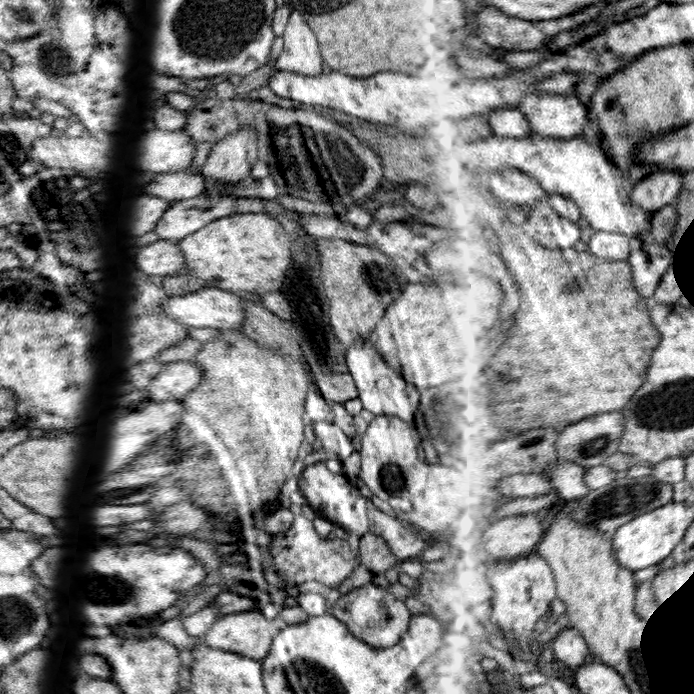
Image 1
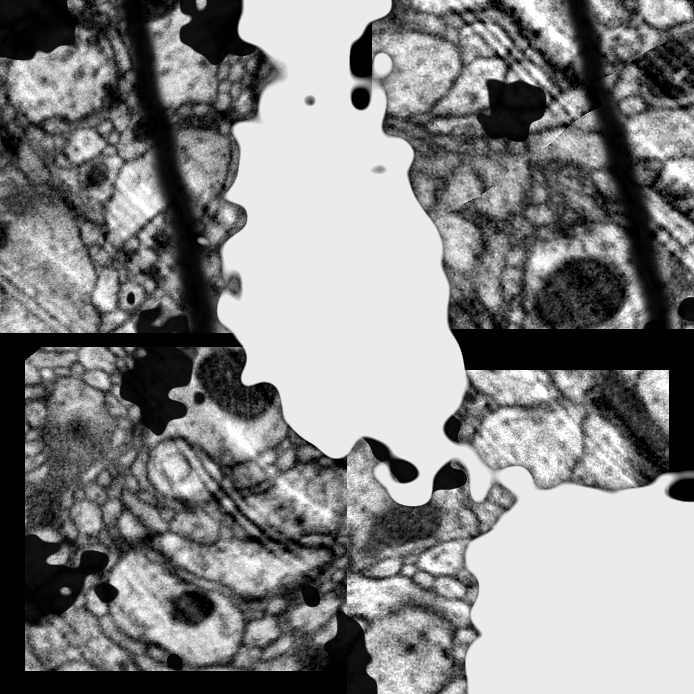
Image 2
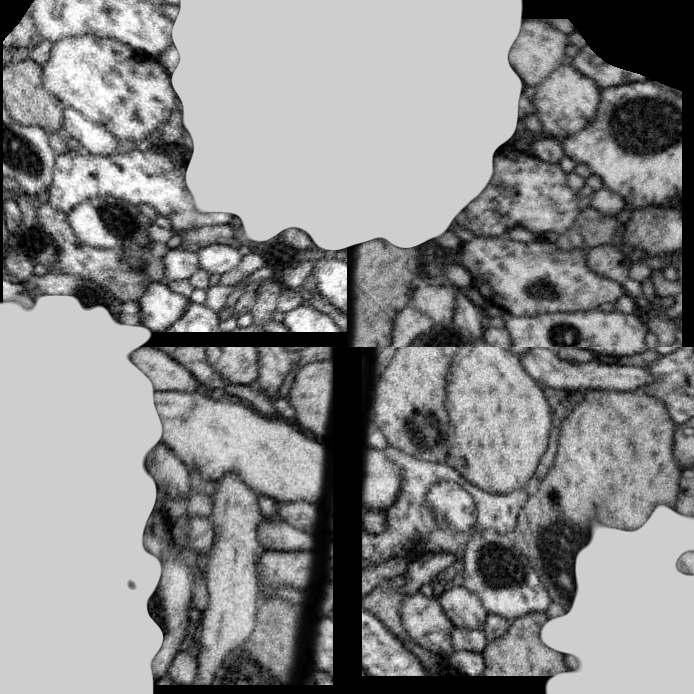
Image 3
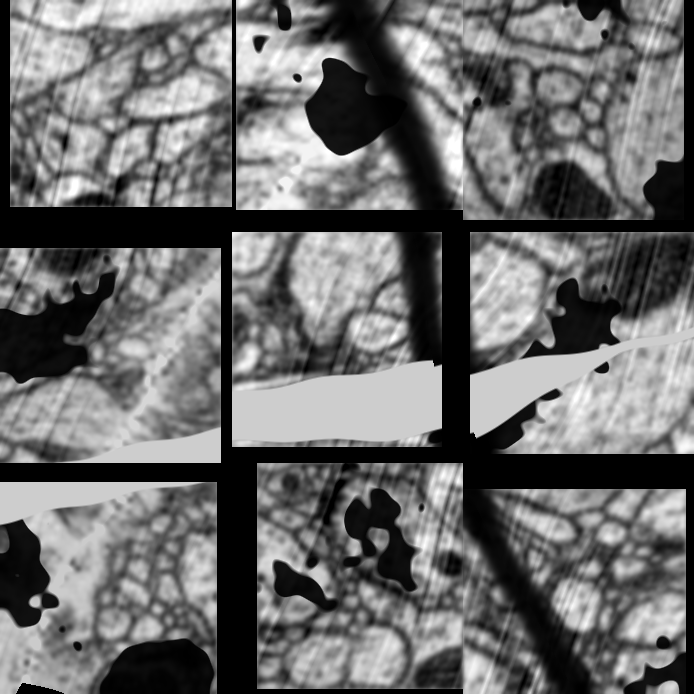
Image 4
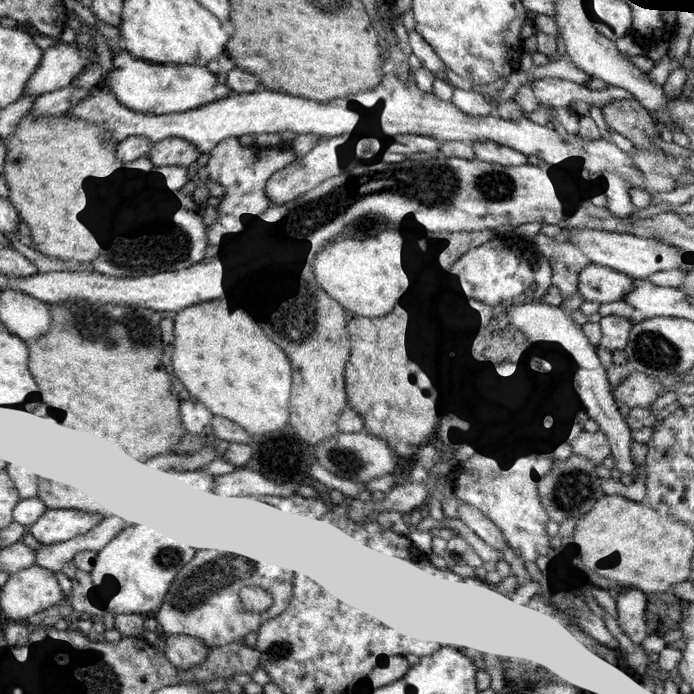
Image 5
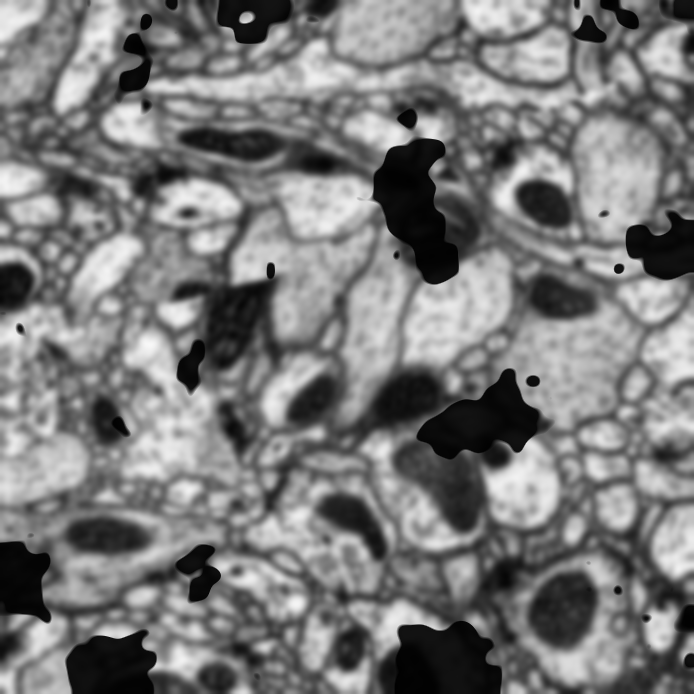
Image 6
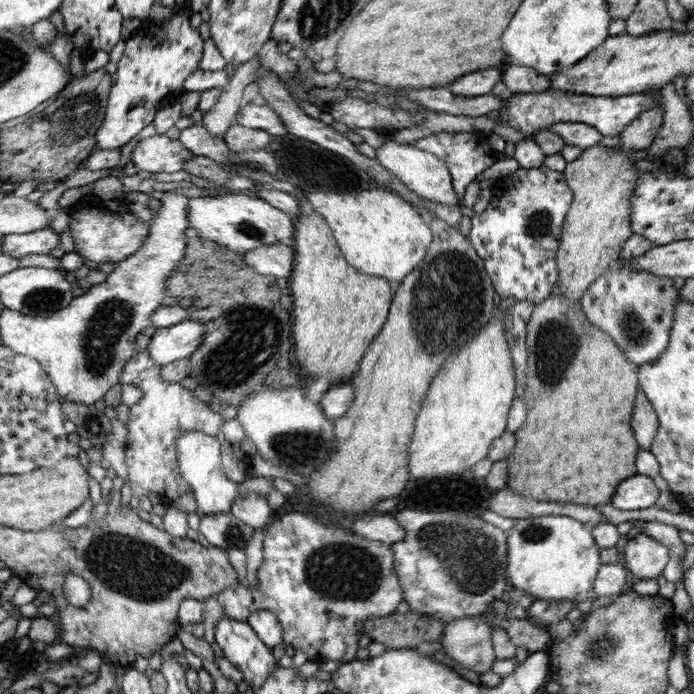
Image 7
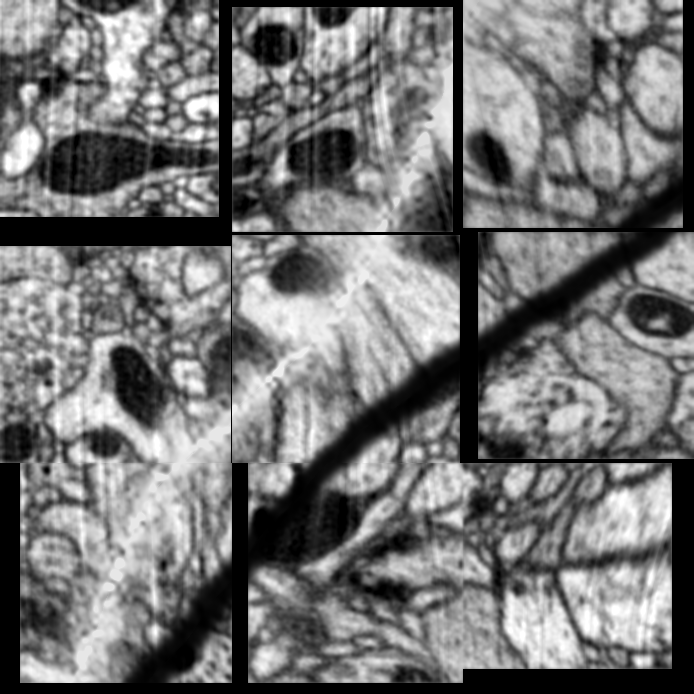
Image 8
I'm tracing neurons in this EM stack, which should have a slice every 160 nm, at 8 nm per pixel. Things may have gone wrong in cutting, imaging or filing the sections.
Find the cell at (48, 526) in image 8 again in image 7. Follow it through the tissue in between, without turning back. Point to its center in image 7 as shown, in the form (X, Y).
(11, 215)

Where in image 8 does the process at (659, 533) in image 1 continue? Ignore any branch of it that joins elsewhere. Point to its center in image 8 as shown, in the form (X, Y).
(660, 84)

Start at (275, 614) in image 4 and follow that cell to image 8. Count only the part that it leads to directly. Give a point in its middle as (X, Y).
(207, 108)

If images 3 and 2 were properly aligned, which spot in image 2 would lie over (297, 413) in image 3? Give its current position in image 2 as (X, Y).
(430, 110)

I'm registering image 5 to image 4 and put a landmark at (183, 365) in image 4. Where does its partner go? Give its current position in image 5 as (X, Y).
(530, 490)

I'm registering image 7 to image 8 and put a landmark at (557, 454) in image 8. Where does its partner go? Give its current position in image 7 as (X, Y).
(526, 179)

